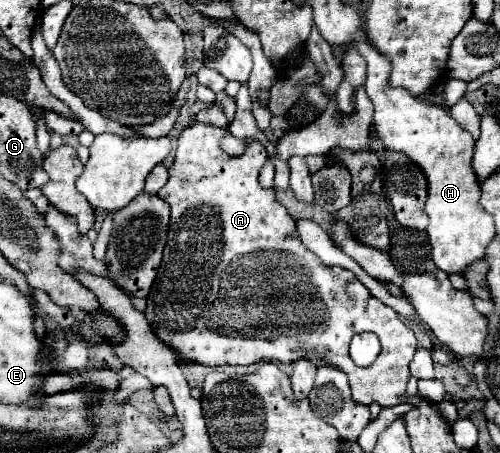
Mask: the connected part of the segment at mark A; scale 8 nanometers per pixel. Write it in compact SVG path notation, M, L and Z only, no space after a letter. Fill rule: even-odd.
M194 122L188 128L182 130L180 138L178 138L178 146L176 146L176 156L174 156L174 164L170 166L170 178L168 182L162 186L162 190L158 192L158 196L170 204L172 212L170 212L170 230L168 230L168 242L164 248L164 258L162 258L162 266L158 270L158 276L154 280L154 286L148 294L148 308L144 310L148 324L152 326L152 332L166 344L170 346L180 358L188 360L188 362L196 362L196 364L204 364L204 366L216 366L216 364L252 364L258 360L278 360L284 364L294 362L298 356L306 356L312 364L316 362L328 362L334 364L338 368L344 368L344 372L350 378L350 388L352 388L352 398L360 404L372 404L378 402L382 406L392 406L402 402L402 394L406 390L406 382L410 378L408 372L408 364L416 352L416 336L414 332L400 320L400 316L386 304L382 304L378 298L374 298L366 286L350 272L344 268L330 268L324 266L320 262L318 256L314 256L310 250L306 250L302 246L302 242L296 236L294 230L294 218L286 212L286 208L276 202L274 190L264 190L258 184L258 174L260 168L264 166L268 152L264 148L264 144L260 140L248 140L246 142L246 152L240 156L228 156L222 150L222 138L226 136L226 128L218 128L218 126L210 126L210 124L200 124ZM360 332L374 332L380 342L382 342L382 350L380 356L374 360L374 364L360 368L352 362L350 354L348 354L348 346L352 336L360 334Z

